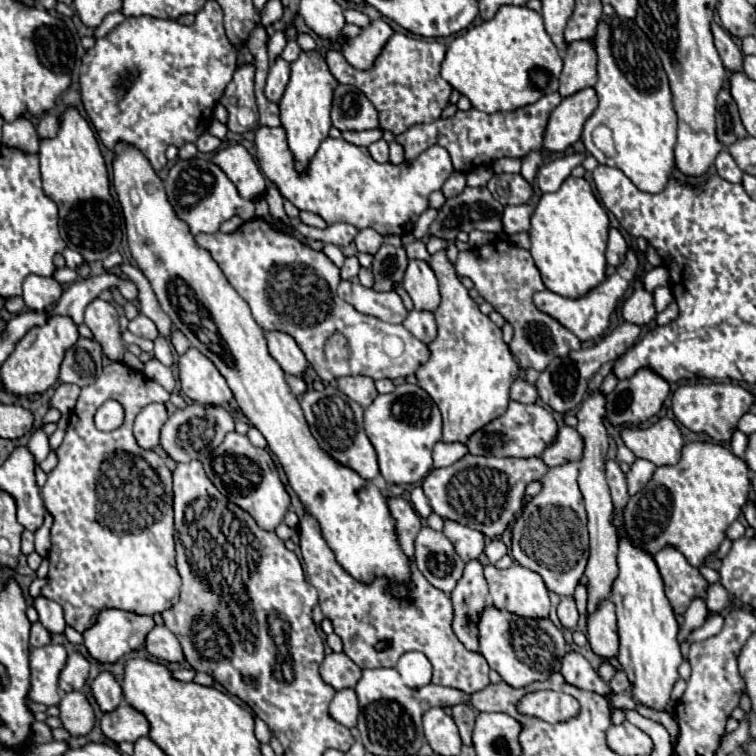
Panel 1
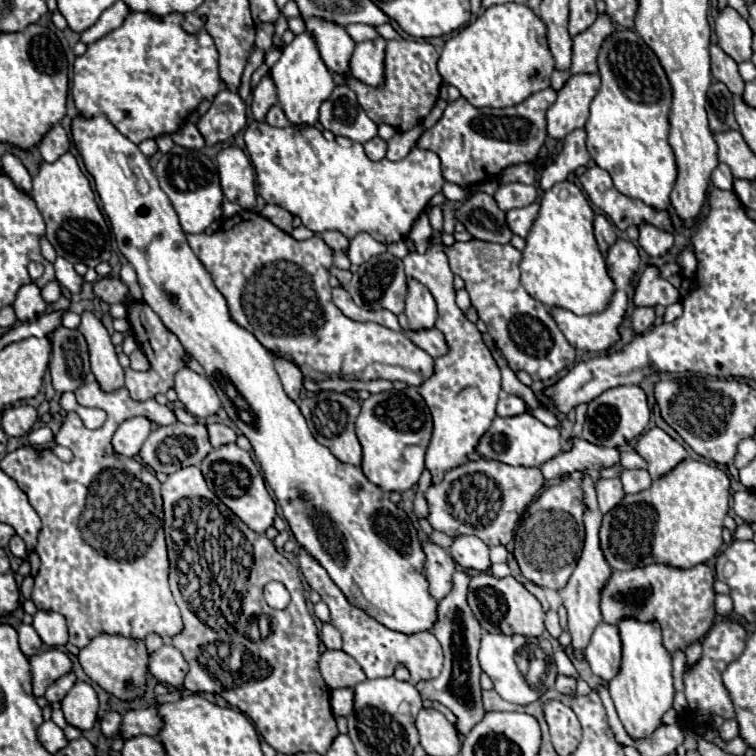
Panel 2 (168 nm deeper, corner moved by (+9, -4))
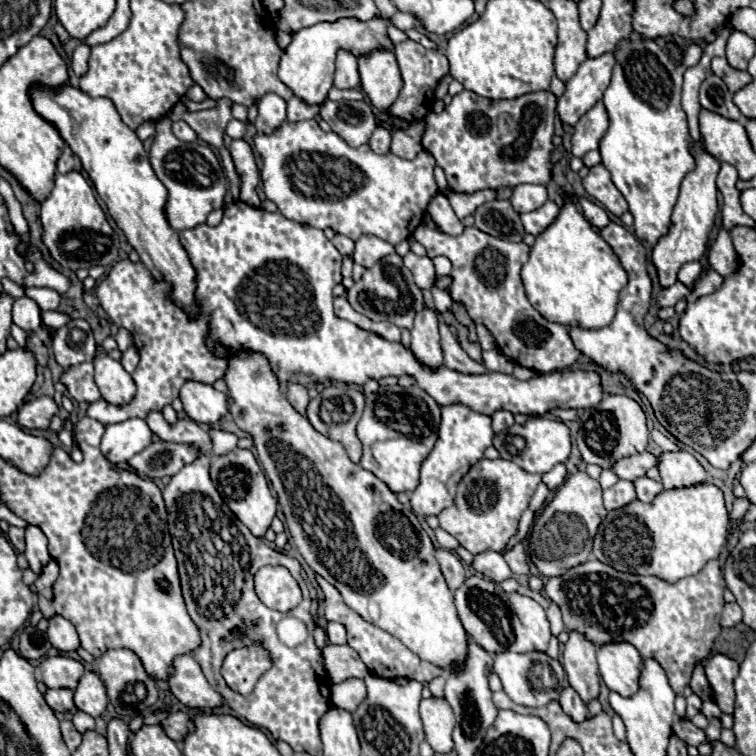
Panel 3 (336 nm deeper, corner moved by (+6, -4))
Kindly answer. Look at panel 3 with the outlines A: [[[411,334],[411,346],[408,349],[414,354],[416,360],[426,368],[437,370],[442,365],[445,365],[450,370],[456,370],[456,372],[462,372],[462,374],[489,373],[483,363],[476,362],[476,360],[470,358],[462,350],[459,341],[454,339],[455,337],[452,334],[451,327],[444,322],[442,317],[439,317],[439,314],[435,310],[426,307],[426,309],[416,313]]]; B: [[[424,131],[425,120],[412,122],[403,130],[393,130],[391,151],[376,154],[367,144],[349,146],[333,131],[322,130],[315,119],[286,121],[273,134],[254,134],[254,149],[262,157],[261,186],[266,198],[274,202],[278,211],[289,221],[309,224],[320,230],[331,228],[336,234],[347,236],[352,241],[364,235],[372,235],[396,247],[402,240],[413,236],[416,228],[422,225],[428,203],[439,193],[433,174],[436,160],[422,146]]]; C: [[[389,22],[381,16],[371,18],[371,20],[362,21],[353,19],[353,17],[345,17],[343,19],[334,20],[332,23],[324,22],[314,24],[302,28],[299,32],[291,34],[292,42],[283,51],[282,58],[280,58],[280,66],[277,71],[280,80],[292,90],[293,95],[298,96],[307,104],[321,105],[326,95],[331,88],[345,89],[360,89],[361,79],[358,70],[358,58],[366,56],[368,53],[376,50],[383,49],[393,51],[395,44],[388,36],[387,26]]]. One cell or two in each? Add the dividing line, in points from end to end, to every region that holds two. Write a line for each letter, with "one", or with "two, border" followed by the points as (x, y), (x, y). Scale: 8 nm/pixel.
A: two, border (439, 317), (438, 333), (444, 364)
B: two, border (422, 148), (412, 159), (400, 157), (391, 150)
C: two, border (357, 58), (345, 49), (341, 49), (336, 54), (332, 78), (333, 85)

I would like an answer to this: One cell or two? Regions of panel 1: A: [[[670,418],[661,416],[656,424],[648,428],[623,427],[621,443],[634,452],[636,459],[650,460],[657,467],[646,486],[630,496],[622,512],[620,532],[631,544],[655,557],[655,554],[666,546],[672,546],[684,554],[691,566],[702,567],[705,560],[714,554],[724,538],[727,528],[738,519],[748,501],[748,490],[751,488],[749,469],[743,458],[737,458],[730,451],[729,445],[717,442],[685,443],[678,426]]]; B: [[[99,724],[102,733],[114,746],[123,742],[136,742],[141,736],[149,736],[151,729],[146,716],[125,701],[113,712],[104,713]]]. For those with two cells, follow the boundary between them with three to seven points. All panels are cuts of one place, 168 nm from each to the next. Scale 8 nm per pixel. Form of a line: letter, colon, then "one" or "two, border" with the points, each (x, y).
A: two, border (685, 443), (681, 448), (677, 462), (657, 467)
B: one

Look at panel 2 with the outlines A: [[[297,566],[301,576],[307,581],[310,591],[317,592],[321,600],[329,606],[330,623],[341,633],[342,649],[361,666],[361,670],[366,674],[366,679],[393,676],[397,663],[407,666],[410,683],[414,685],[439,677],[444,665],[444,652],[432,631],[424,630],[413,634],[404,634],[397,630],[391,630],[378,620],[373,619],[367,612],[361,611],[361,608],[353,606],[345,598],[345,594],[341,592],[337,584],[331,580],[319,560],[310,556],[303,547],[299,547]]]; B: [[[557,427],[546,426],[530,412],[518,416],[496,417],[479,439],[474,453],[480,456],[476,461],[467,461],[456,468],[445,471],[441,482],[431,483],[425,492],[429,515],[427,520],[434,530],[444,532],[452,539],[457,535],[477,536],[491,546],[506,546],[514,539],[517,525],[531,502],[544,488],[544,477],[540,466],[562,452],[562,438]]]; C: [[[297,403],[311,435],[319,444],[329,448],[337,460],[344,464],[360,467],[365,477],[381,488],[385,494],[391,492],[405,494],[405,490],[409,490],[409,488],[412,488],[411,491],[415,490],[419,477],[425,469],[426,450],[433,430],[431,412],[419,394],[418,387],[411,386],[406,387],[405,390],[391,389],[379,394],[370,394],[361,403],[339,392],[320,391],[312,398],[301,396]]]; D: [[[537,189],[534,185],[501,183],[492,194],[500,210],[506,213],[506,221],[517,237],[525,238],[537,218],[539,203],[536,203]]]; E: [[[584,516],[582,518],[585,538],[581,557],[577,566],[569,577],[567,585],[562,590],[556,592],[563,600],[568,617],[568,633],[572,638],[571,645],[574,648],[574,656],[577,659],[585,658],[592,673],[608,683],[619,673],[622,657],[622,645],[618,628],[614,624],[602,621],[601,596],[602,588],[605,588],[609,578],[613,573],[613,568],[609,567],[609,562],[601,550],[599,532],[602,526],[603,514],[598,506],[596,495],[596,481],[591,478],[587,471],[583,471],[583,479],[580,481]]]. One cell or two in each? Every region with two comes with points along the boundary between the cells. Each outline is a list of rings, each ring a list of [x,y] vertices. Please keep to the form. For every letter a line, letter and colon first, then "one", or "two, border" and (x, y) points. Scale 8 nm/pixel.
A: one
B: two, border (480, 459), (493, 459), (515, 466), (539, 467)
C: two, border (361, 403), (359, 413), (354, 422), (355, 434), (362, 453), (360, 467)
D: two, border (535, 203), (531, 202), (522, 207), (510, 209), (506, 213)
E: two, border (601, 620), (593, 629), (583, 649), (583, 657)

